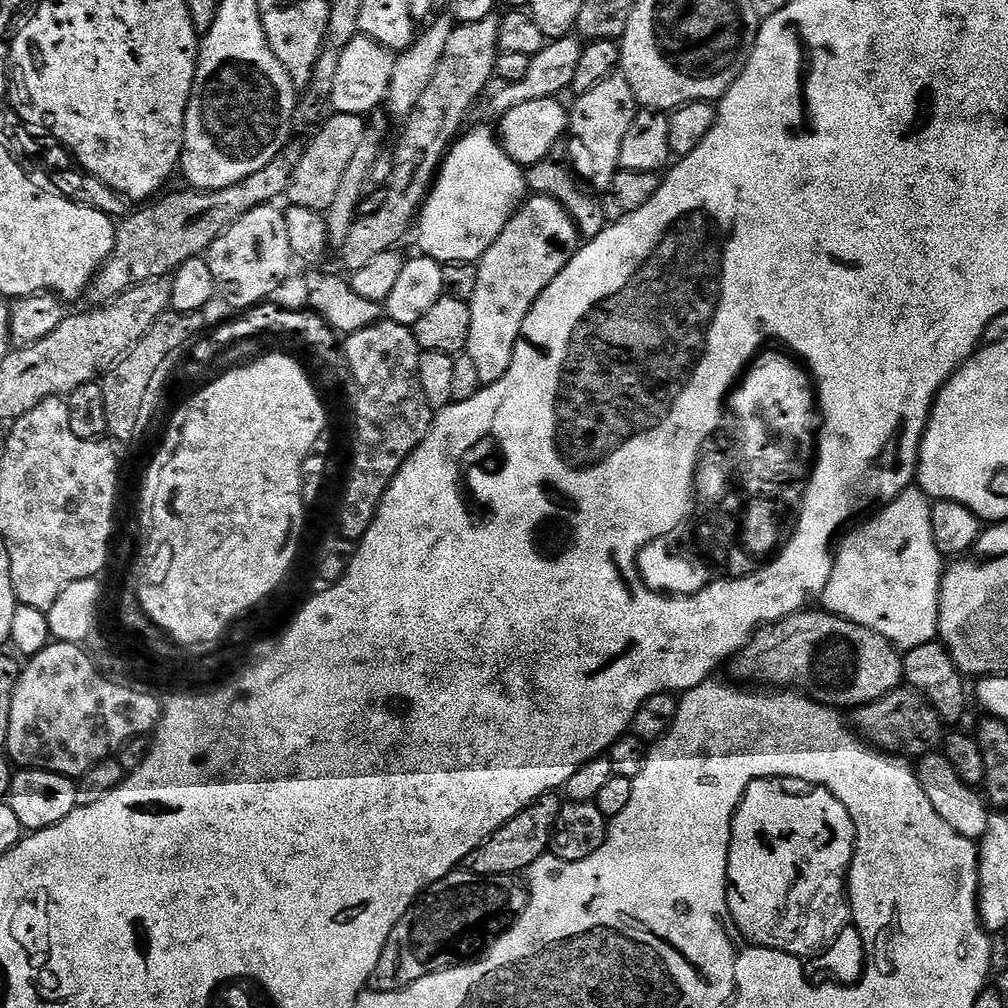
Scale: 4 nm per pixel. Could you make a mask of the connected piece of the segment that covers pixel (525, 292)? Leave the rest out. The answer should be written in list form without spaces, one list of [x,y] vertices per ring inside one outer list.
[[[533,195],[531,198],[525,199],[520,207],[513,212],[512,217],[508,219],[508,225],[502,230],[502,234],[498,234],[498,238],[494,238],[494,242],[486,250],[486,254],[480,257],[476,264],[476,269],[478,270],[478,286],[474,286],[474,294],[470,301],[472,306],[470,310],[470,338],[468,339],[466,354],[474,361],[474,366],[478,370],[478,378],[480,379],[481,385],[487,386],[494,382],[498,382],[498,378],[502,378],[502,374],[506,374],[506,370],[510,370],[510,362],[514,358],[514,346],[520,337],[522,322],[526,322],[526,314],[530,314],[534,302],[544,293],[546,286],[550,286],[550,282],[554,282],[554,278],[558,278],[558,274],[562,274],[562,270],[571,262],[574,258],[574,254],[579,252],[581,247],[582,237],[579,230],[576,228],[576,223],[572,221],[572,215],[554,198]]]

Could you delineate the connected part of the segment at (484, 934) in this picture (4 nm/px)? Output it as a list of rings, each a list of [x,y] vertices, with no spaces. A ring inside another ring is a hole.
[[[467,870],[453,872],[451,876],[438,881],[431,890],[423,893],[400,919],[398,926],[394,926],[378,958],[378,966],[372,972],[371,987],[377,992],[400,992],[435,972],[455,968],[457,964],[474,963],[492,947],[493,940],[520,919],[520,915],[527,908],[528,886],[523,879],[516,876],[479,876]]]

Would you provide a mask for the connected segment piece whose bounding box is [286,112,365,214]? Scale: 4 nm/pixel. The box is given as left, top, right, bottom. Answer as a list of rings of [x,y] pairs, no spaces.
[[[336,112],[319,125],[320,133],[309,142],[308,149],[305,147],[301,151],[296,169],[292,171],[292,177],[288,180],[286,200],[289,205],[297,204],[321,214],[328,209],[330,202],[334,202],[334,194],[342,182],[342,174],[346,174],[346,169],[362,142],[364,121],[363,116]]]

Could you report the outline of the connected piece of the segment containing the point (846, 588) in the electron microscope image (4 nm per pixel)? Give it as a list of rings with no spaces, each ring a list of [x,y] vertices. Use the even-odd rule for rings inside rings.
[[[913,486],[902,494],[898,494],[898,498],[894,498],[894,502],[890,502],[885,508],[881,508],[879,512],[863,521],[855,530],[849,531],[845,535],[849,536],[844,541],[842,541],[843,539],[839,541],[834,552],[832,573],[822,593],[822,601],[824,600],[824,604],[822,604],[823,611],[833,612],[835,616],[846,618],[858,626],[866,626],[866,630],[874,630],[878,634],[882,634],[882,638],[886,638],[900,650],[933,643],[937,639],[940,630],[940,578],[944,575],[946,560],[945,557],[941,556],[938,546],[934,546],[934,530],[930,530],[932,506],[933,501],[930,497],[919,486]]]

